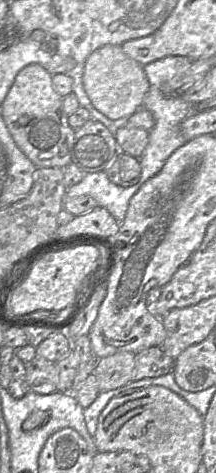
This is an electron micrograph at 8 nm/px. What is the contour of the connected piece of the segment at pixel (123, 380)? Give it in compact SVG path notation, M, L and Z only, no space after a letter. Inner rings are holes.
M123 351L99 359L94 373L100 392L117 389L134 380L135 355Z

